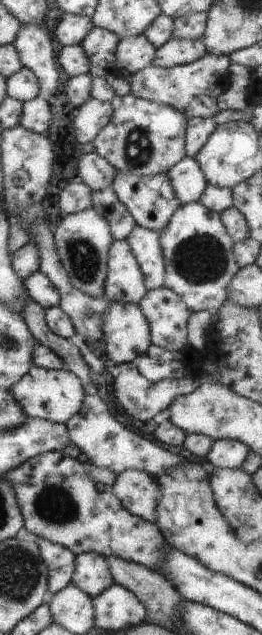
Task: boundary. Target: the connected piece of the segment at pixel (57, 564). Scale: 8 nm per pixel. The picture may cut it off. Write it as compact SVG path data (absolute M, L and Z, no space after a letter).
M25 528L19 531L16 537L21 540L35 542L39 546L42 558L48 565L49 596L60 592L61 589L72 583L76 555L69 548L38 538L30 534Z

